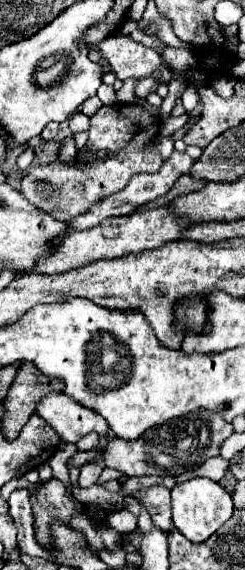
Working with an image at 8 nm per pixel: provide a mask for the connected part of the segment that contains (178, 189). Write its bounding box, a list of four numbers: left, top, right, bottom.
[141,175,207,209]

